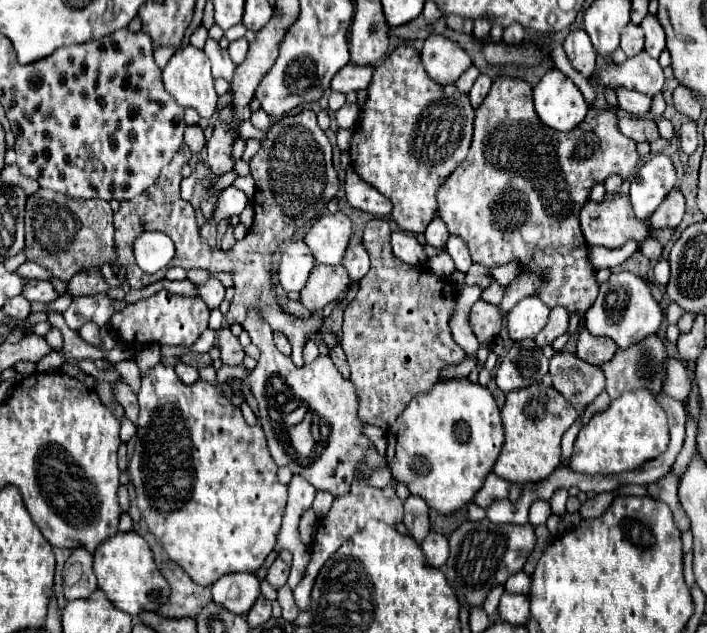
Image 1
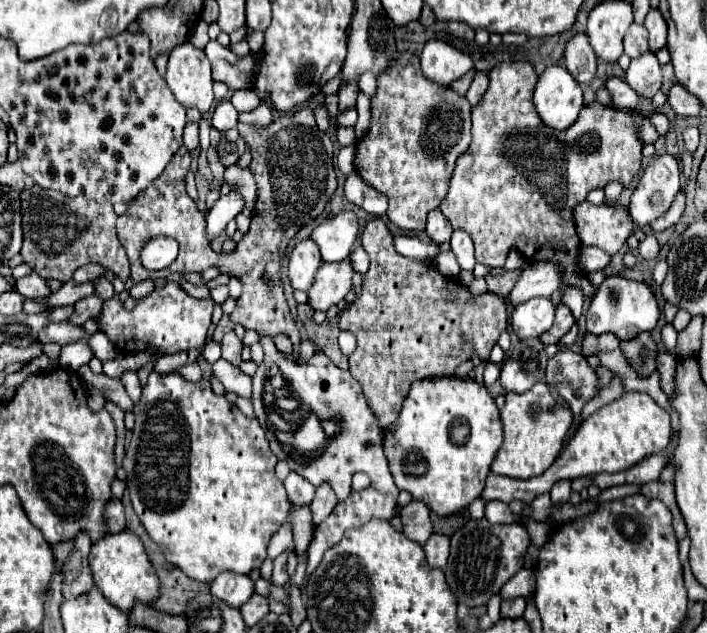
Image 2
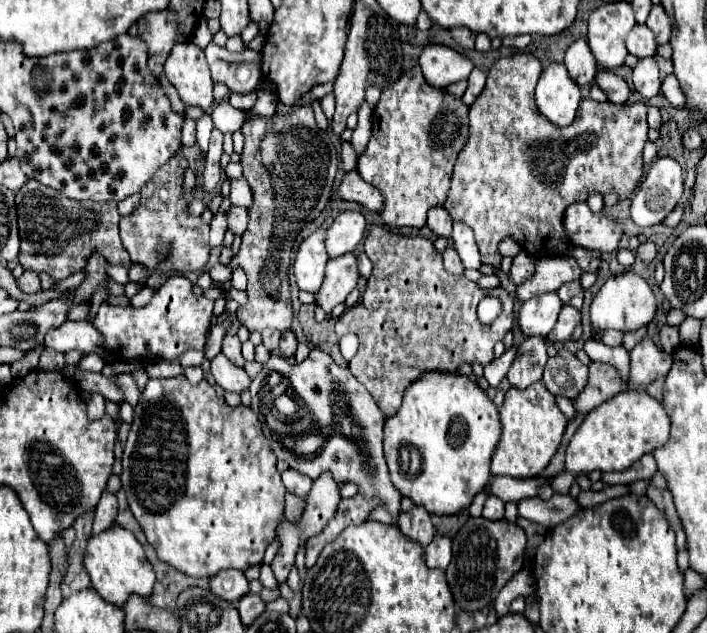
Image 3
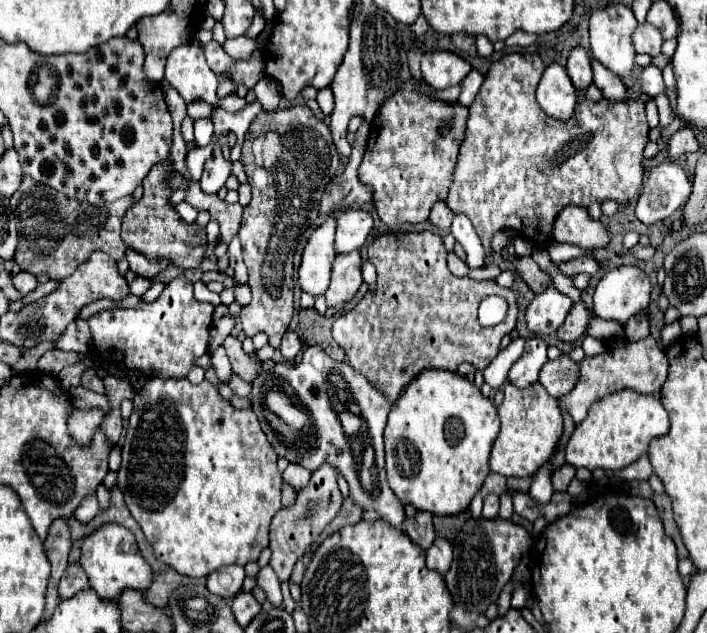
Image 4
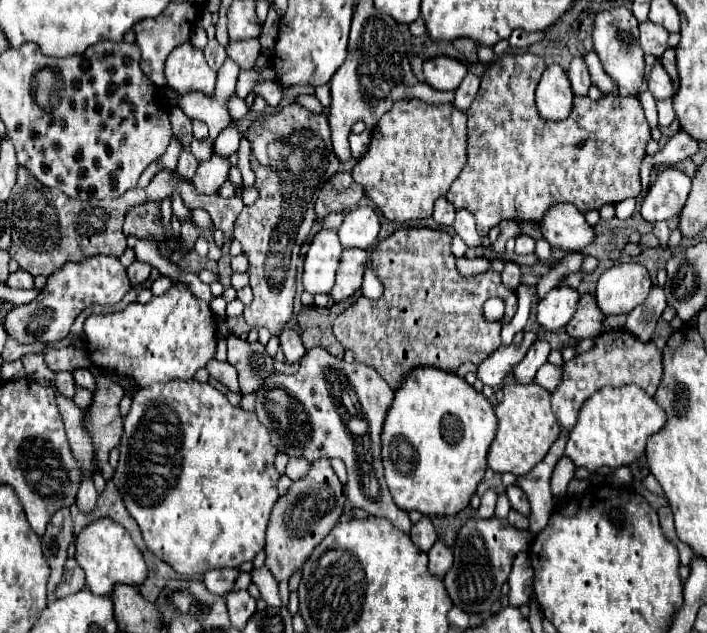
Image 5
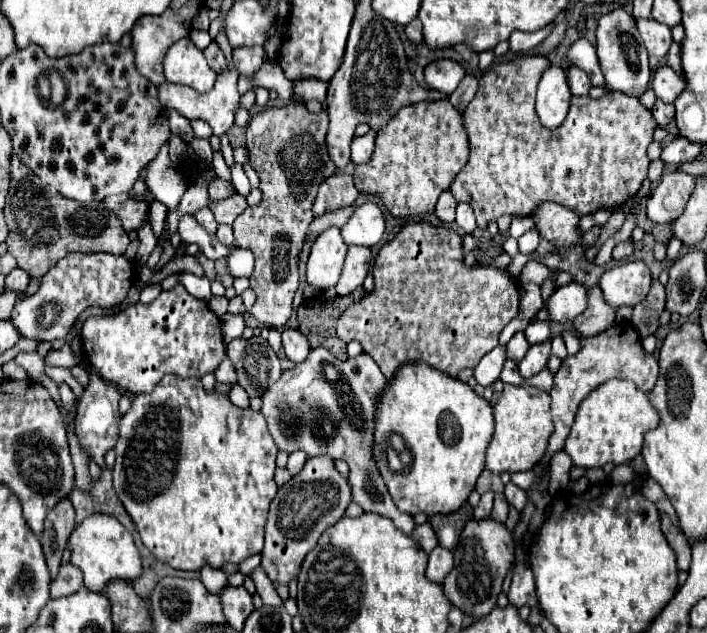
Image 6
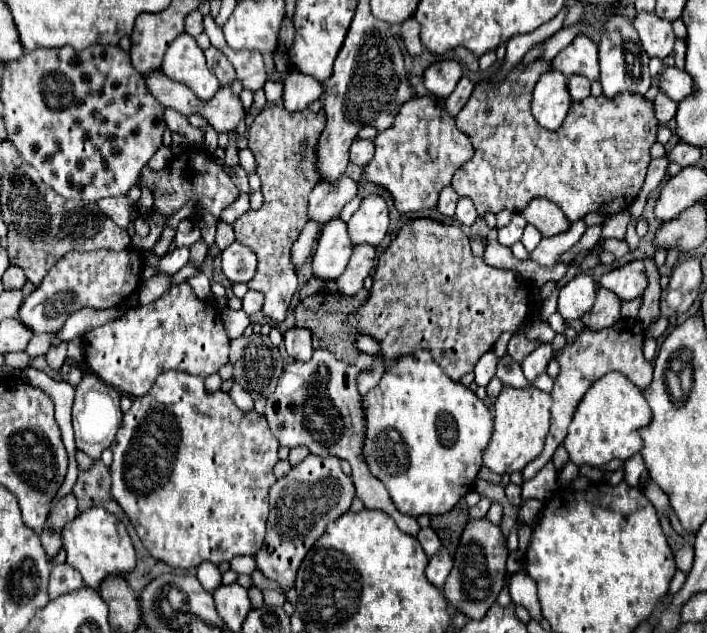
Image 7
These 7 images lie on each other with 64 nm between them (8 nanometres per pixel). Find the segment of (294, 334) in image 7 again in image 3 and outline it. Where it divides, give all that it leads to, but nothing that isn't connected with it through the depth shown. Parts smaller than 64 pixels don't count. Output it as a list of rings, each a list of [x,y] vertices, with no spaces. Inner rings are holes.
[[[284,332],[280,336],[280,352],[284,358],[292,358],[296,352],[296,346],[298,346],[298,342],[296,342],[294,332]]]

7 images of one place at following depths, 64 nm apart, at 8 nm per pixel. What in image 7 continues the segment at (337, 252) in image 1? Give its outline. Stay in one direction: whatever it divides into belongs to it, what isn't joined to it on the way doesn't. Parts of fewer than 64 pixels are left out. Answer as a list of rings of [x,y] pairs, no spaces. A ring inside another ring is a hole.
[[[368,196],[348,222],[348,236],[352,244],[378,246],[388,232],[388,204],[380,196]]]

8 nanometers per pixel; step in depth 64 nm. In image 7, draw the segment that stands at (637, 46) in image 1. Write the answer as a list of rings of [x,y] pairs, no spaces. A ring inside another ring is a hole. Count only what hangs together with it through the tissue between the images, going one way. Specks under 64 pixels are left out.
[[[640,12],[634,18],[634,26],[636,26],[642,46],[650,58],[664,60],[666,56],[672,54],[676,38],[672,32],[672,24],[668,20],[662,20],[662,18],[654,16],[652,12]]]

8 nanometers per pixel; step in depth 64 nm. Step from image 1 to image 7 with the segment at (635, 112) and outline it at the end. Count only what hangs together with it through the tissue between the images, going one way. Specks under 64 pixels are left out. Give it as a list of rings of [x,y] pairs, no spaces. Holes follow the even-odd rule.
[[[576,36],[574,42],[552,60],[552,68],[560,70],[566,78],[572,74],[582,74],[594,82],[600,78],[598,46],[586,36]]]

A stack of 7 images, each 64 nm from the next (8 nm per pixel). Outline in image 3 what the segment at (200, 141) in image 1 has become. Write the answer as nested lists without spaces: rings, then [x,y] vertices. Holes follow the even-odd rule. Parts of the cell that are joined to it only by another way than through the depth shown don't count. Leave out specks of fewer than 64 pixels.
[[[186,118],[182,128],[182,146],[194,146],[194,144],[196,144],[196,122]]]

